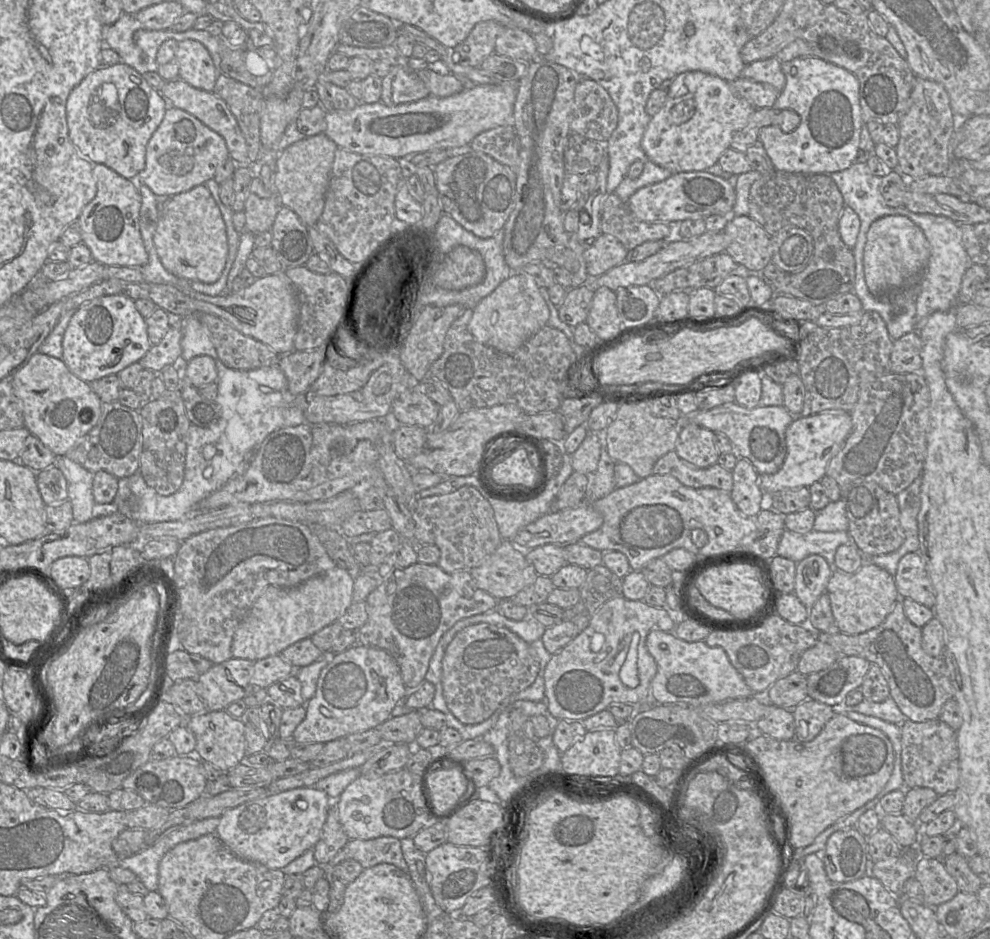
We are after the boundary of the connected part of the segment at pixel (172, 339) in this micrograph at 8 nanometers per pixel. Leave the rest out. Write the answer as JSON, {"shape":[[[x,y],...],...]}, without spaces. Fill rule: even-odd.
{"shape":[[[172,325],[157,345],[152,345],[149,351],[139,361],[144,369],[156,374],[165,366],[179,365],[181,362],[181,341],[183,332],[179,325]]]}

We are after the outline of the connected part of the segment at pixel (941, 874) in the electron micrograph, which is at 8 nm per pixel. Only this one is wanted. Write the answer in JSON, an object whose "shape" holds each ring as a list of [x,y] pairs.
{"shape":[[[918,857],[914,877],[923,889],[924,904],[930,907],[951,900],[959,892],[955,879],[947,872],[940,858]]]}

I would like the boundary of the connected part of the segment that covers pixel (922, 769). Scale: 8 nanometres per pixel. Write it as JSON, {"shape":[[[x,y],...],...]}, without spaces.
{"shape":[[[939,718],[924,722],[906,720],[901,725],[901,764],[906,788],[926,787],[937,795],[953,793],[959,784],[957,731]]]}

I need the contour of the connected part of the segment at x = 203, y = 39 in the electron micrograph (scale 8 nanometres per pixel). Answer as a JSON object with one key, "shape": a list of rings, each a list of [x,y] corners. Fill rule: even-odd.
{"shape":[[[123,13],[121,17],[113,24],[104,26],[103,38],[105,46],[115,50],[121,57],[121,62],[134,68],[141,75],[147,72],[157,72],[157,52],[159,46],[168,39],[174,39],[177,42],[192,39],[202,43],[208,50],[216,70],[216,79],[221,75],[221,58],[219,54],[219,39],[212,36],[207,30],[189,29],[184,32],[173,32],[170,29],[165,30],[147,30],[137,21],[134,15]]]}

